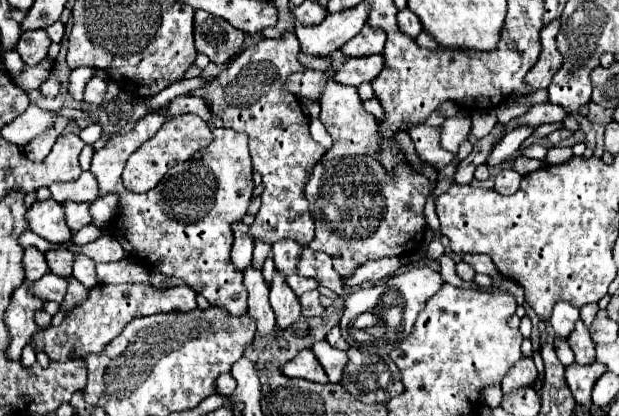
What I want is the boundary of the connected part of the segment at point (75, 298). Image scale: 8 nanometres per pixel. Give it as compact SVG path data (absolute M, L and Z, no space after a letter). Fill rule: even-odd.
M69 276L67 282L69 282L67 294L65 294L63 302L61 302L61 312L65 312L65 314L69 314L69 310L73 310L81 302L85 302L85 298L89 296L89 290L91 290L91 288L81 286L81 282L77 282L73 276Z

